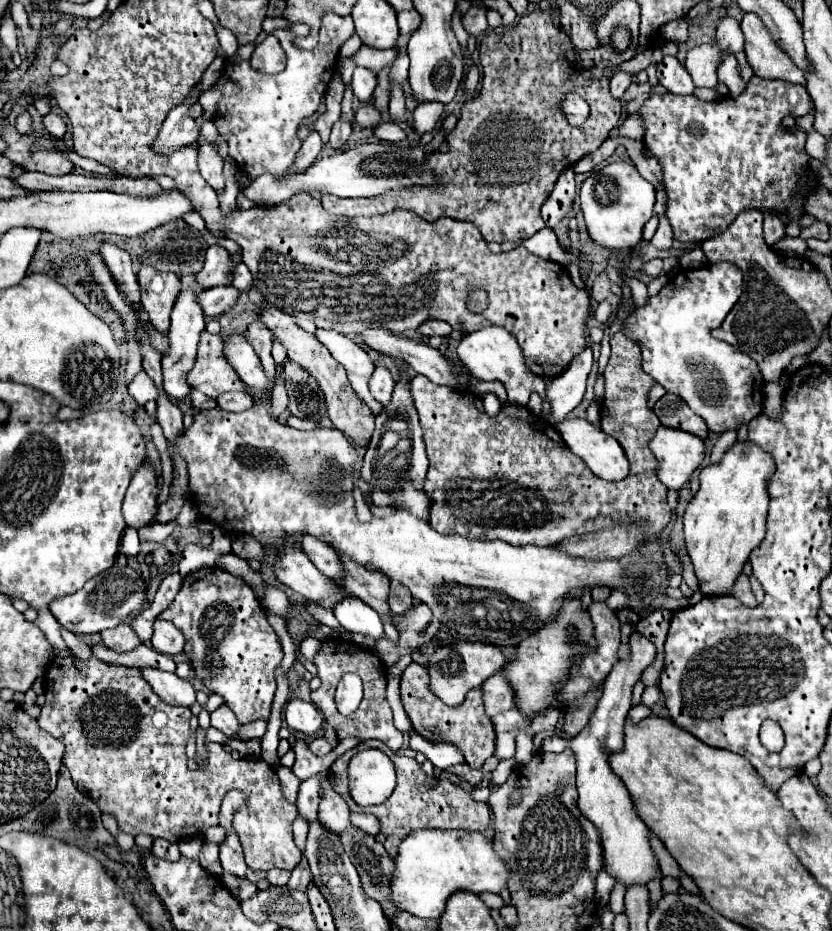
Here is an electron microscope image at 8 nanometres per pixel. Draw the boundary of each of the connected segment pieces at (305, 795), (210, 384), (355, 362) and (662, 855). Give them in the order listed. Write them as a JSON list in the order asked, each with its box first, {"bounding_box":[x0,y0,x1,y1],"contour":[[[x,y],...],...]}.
[{"bounding_box":[296,771,328,823],"contour":[[[322,771],[316,777],[310,777],[308,781],[302,781],[302,785],[300,785],[296,807],[298,807],[298,815],[304,817],[308,823],[312,823],[316,819],[320,783],[322,783],[322,777],[326,777],[326,775],[328,775],[328,771]]]},{"bounding_box":[188,331,248,399],"contour":[[[208,331],[202,333],[199,341],[198,359],[194,369],[188,373],[188,385],[212,399],[224,391],[248,389],[236,371],[226,363],[220,335],[212,335]]]},{"bounding_box":[316,329,382,413],"contour":[[[316,329],[316,337],[320,343],[324,343],[330,355],[348,371],[348,381],[352,383],[358,397],[362,397],[366,405],[374,413],[378,413],[382,405],[370,395],[370,389],[368,389],[368,377],[374,371],[374,363],[370,361],[366,351],[360,345],[356,345],[352,339],[348,339],[346,335],[336,333],[336,331]]]},{"bounding_box":[650,835,682,881],"contour":[[[650,835],[650,843],[652,843],[652,849],[654,849],[654,853],[656,853],[658,861],[660,861],[660,871],[662,871],[662,875],[674,877],[676,881],[680,881],[682,871],[680,871],[678,863],[672,859],[672,855],[666,851],[666,847],[656,839],[656,835]]]}]

